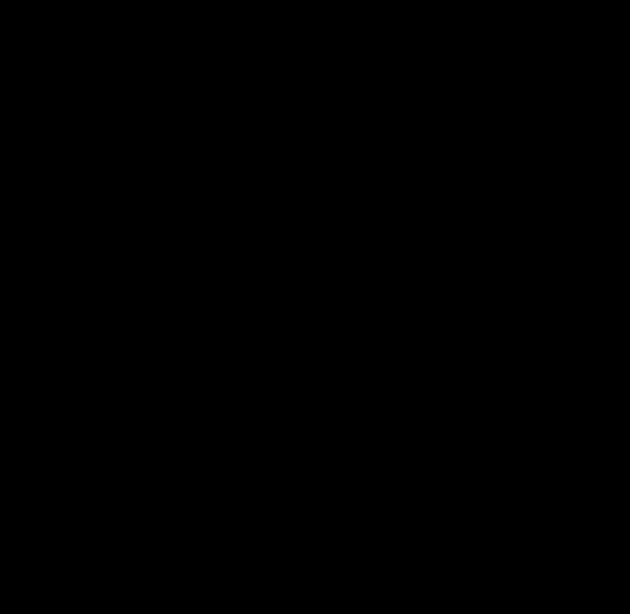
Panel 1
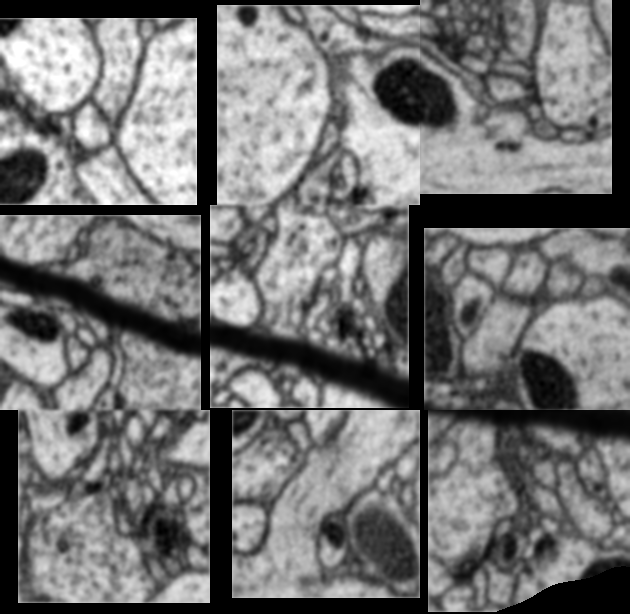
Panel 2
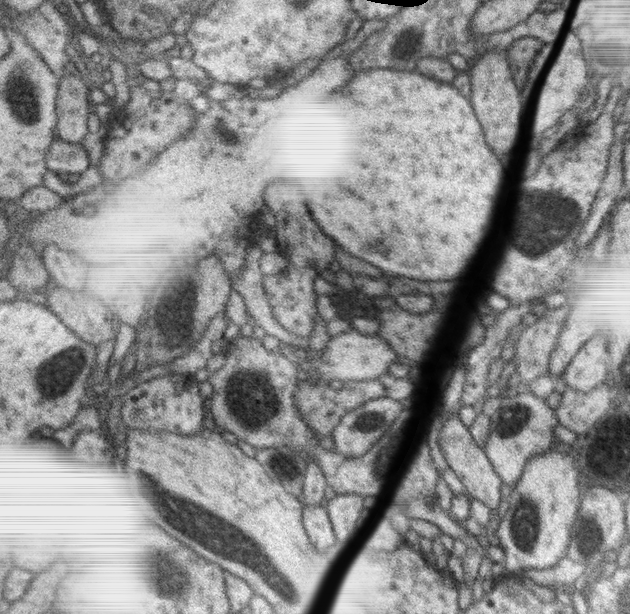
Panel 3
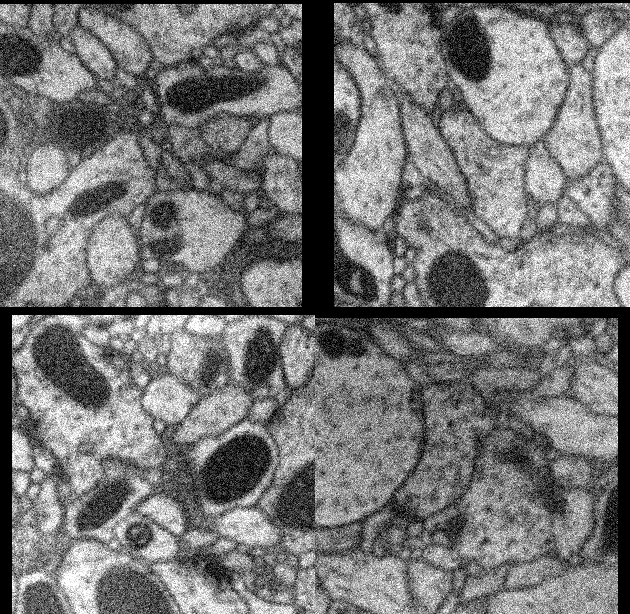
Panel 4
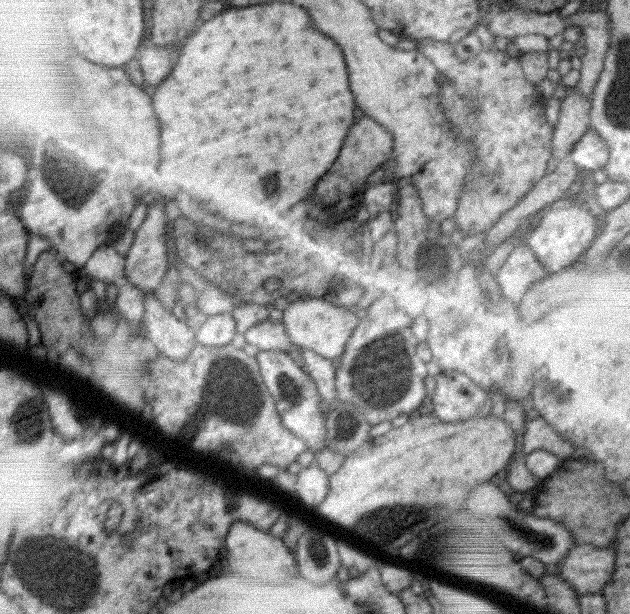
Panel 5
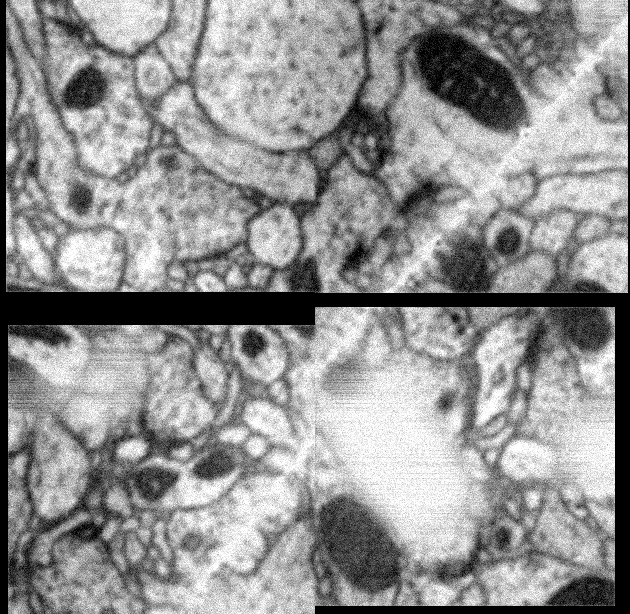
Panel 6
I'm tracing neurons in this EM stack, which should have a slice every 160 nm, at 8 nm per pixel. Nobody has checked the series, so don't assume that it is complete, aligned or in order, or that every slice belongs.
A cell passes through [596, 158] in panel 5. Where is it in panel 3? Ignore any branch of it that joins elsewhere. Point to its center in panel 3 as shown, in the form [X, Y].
[68, 158]

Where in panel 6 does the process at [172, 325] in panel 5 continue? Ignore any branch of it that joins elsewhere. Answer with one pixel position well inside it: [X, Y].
[211, 372]

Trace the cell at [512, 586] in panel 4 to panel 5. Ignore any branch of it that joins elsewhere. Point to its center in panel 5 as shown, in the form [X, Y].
[521, 268]

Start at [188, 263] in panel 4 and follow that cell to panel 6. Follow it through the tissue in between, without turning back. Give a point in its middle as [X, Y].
[159, 483]

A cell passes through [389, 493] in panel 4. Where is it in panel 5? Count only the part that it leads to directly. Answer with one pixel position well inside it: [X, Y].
[258, 106]

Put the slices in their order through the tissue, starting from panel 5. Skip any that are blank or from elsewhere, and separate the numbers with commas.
5, 3, 2, 6, 4

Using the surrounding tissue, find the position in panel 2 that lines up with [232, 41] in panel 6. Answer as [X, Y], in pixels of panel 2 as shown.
[171, 106]

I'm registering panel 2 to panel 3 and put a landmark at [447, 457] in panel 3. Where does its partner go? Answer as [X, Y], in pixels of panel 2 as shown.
[112, 369]

